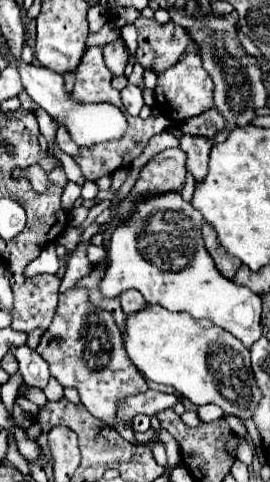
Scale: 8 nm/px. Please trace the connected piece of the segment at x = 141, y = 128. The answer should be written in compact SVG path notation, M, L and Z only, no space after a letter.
M126 115L126 117L128 117L128 133L126 133L120 141L102 143L102 147L100 147L100 145L98 145L98 147L78 147L78 145L72 141L70 133L66 133L62 125L58 127L56 139L58 139L60 149L62 149L64 153L68 153L68 155L78 163L78 167L82 169L82 175L84 175L88 181L98 181L100 177L110 175L110 173L116 171L116 169L130 167L132 161L138 159L140 153L146 149L148 141L150 141L154 135L158 135L158 133L162 133L162 131L166 131L166 129L170 127L170 121L168 121L166 117L162 117L162 115L158 115L158 117L148 117L148 119L140 119L140 117L132 117L132 115Z

